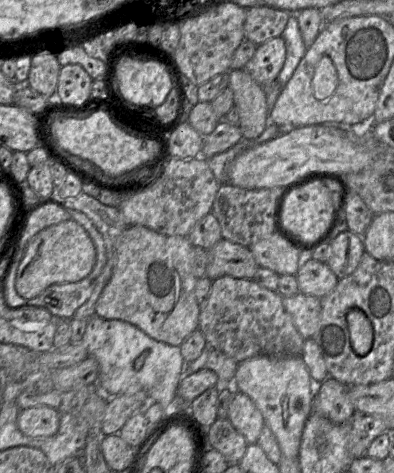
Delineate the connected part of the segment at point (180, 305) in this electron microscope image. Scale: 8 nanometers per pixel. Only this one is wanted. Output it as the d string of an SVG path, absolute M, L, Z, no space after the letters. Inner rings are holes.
M129 225L116 240L115 265L112 269L112 276L109 282L103 288L96 302L95 315L107 320L116 319L126 321L138 327L154 340L164 342L171 346L180 346L190 334L199 329L200 305L195 296L197 278L193 272L193 248L194 246L189 241L187 236L169 236L158 233L145 226Z

